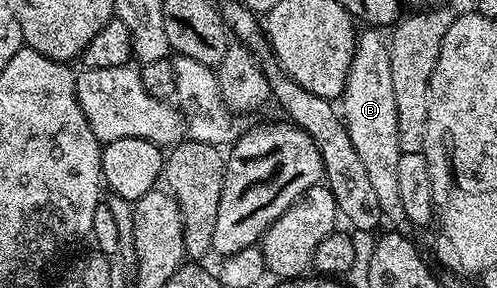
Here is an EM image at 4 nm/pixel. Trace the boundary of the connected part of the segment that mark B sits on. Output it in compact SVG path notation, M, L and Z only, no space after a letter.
M366 29L363 35L361 32L355 38L352 65L348 69L346 87L340 100L340 118L348 129L352 149L356 149L364 170L368 172L372 189L380 200L385 222L390 223L389 226L394 229L405 228L408 220L401 205L397 181L397 166L403 150L398 140L398 114L396 97L392 93L390 49L381 30Z

